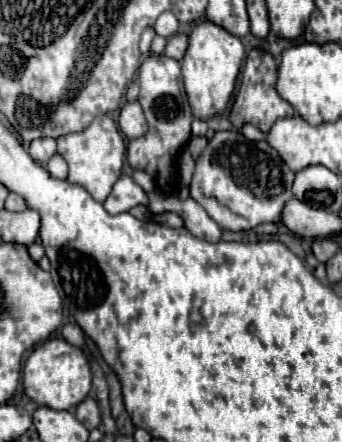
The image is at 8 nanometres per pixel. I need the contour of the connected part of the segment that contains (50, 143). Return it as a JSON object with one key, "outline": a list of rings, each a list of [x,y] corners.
{"outline":[[[38,138],[38,140],[32,140],[30,146],[28,146],[28,154],[38,164],[46,164],[56,154],[56,140],[54,138]]]}

